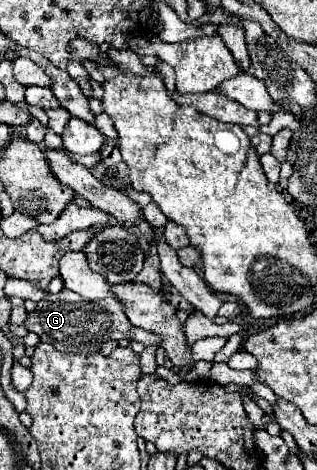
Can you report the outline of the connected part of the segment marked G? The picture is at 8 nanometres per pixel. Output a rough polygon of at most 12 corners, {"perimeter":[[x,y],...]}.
{"perimeter":[[61,289],[25,327],[65,353],[159,335],[131,325],[117,299],[89,301]]}

